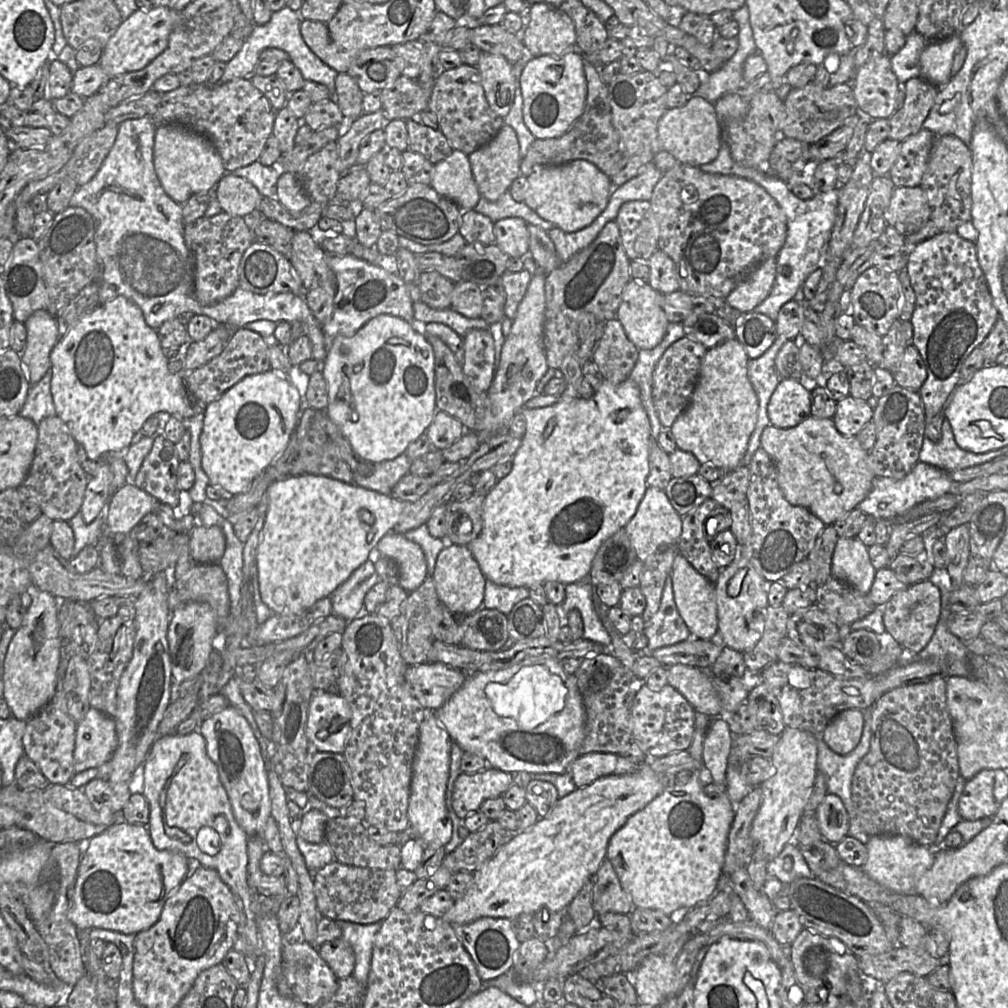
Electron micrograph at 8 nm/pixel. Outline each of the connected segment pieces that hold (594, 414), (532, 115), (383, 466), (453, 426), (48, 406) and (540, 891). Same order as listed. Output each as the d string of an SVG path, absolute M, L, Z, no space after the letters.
M630 378L619 384L613 384L603 379L599 389L591 398L578 397L574 400L560 400L556 404L541 408L523 407L520 413L525 417L526 430L521 438L520 447L513 456L512 469L486 495L483 505L483 529L480 535L466 546L479 564L485 578L498 585L529 588L550 581L567 585L587 580L598 549L605 540L624 528L633 518L648 487L647 476L650 469L649 454L652 436L639 387Z
M578 49L560 56L530 58L521 73L523 119L537 139L557 138L565 134L582 115L587 97L584 59Z
M403 453L393 460L374 463L371 474L353 474L354 484L384 495L391 495L398 481L410 473L411 462L407 454Z
M436 408L434 418L426 433L432 445L437 450L443 450L469 431L460 420Z
M50 367L44 377L30 389L19 415L32 420L38 425L44 418L55 416L56 409L51 393L53 370Z
M648 759L636 771L626 775L610 775L597 779L588 786L577 788L559 798L550 812L524 831L515 832L514 837L501 846L495 855L479 870L472 872L474 880L465 896L441 917L450 924L468 924L482 917L513 919L522 913L534 914L542 908L565 912L577 896L584 883L600 868L607 857L611 836L627 819L643 809L668 785L670 778L659 776L650 767Z

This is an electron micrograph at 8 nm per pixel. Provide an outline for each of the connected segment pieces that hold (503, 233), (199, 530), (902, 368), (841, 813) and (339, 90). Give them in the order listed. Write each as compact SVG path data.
M504 218L494 223L496 245L511 258L529 251L528 223L522 218Z
M197 524L189 534L189 553L194 564L218 563L225 548L225 535L219 526Z
M908 345L898 370L893 374L895 383L902 388L919 392L926 380L927 371L923 359L914 345Z
M826 794L815 810L823 839L830 844L838 844L848 836L849 820L841 799L835 794Z
M338 73L335 78L335 100L347 121L353 121L363 112L364 93L355 80L347 73Z

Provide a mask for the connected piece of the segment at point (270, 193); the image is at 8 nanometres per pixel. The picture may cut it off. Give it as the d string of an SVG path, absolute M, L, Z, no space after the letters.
M257 160L227 173L243 177L252 183L262 197L276 198L276 183L282 170L278 167L277 161L270 166L265 166Z

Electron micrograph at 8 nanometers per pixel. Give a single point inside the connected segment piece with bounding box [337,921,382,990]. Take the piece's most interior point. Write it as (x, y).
(361, 937)

